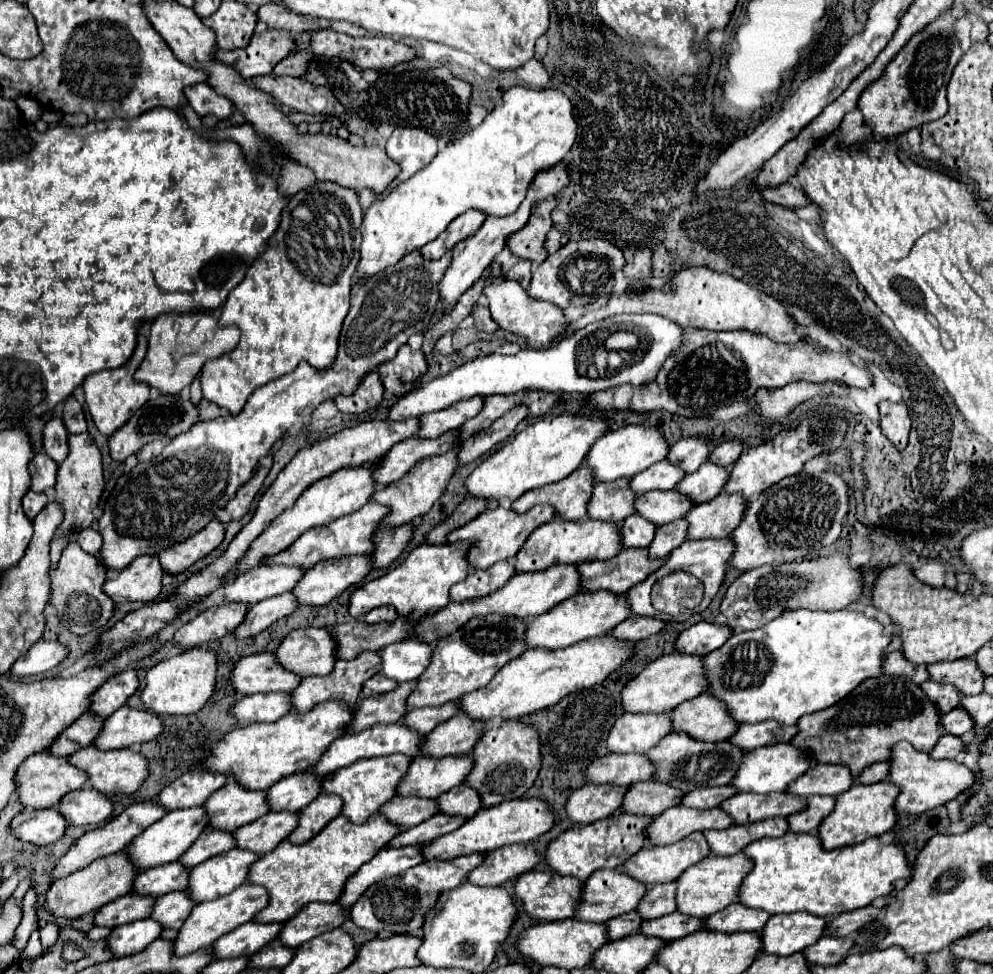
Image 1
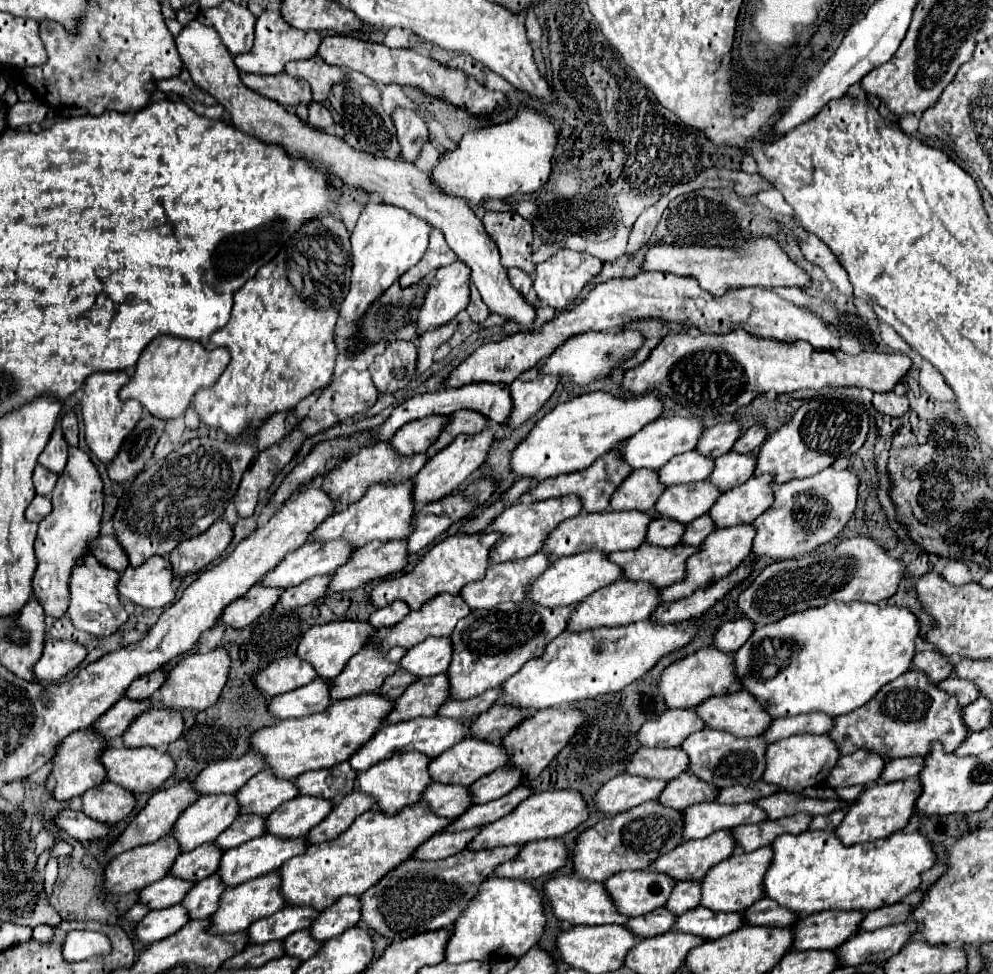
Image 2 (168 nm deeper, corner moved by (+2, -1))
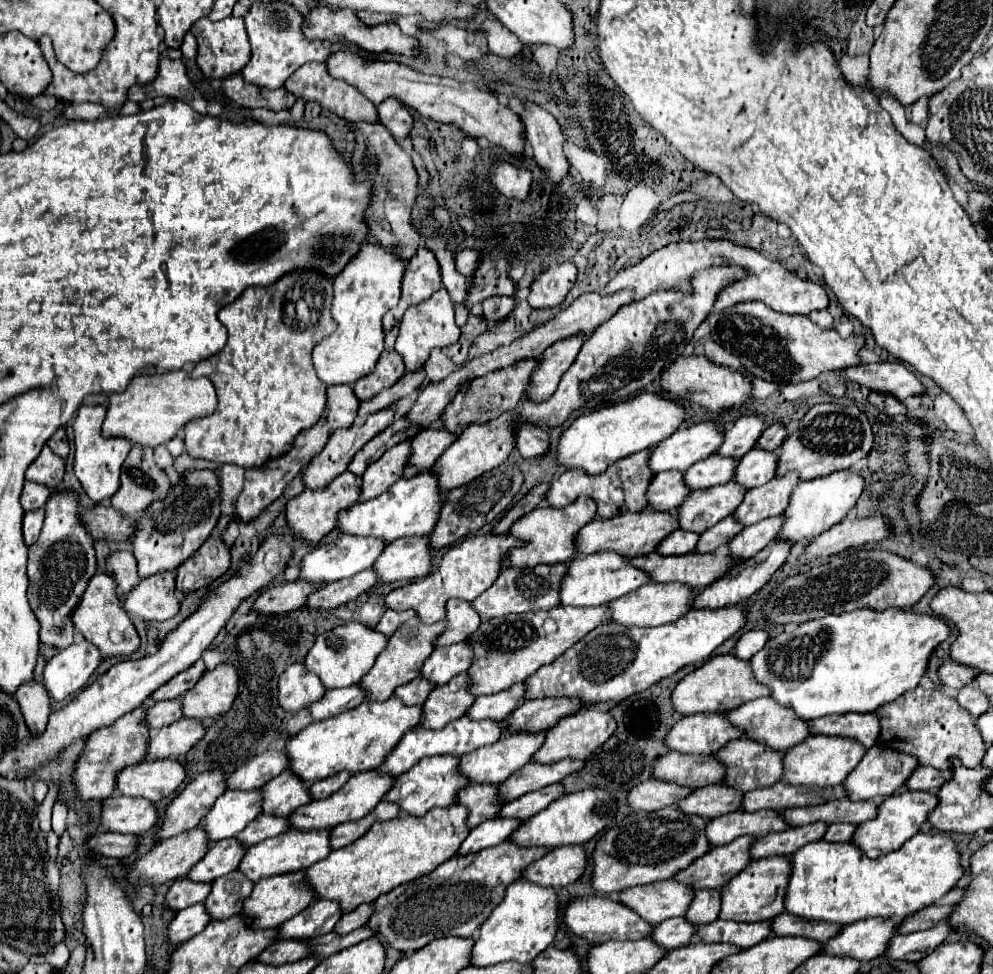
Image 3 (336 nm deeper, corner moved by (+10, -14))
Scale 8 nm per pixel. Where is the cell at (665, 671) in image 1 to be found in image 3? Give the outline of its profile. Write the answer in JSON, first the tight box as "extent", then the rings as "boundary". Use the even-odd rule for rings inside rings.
{"extent":[672,655,770,715],"boundary":[[[718,655],[706,661],[702,667],[686,675],[672,693],[674,709],[682,715],[694,715],[694,713],[728,713],[736,707],[740,707],[746,701],[768,697],[770,687],[758,683],[754,679],[754,673],[750,671],[750,663],[738,659],[736,655]]]}

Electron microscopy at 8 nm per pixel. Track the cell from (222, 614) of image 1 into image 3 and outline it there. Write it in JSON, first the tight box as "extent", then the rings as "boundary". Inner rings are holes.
{"extent":[254,579,322,613],"boundary":[[[296,579],[292,583],[282,583],[278,587],[266,589],[254,603],[254,609],[260,613],[286,613],[306,605],[306,595],[316,591],[322,583],[302,583]]]}

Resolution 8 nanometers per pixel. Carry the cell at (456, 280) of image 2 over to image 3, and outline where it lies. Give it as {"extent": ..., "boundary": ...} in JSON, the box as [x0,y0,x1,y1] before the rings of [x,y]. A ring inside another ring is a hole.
{"extent":[396,289,460,371],"boundary":[[[446,289],[436,291],[430,299],[410,307],[400,323],[400,333],[396,339],[396,353],[402,355],[406,371],[418,371],[426,365],[432,349],[442,349],[454,345],[460,337],[460,329],[454,323],[454,305]]]}

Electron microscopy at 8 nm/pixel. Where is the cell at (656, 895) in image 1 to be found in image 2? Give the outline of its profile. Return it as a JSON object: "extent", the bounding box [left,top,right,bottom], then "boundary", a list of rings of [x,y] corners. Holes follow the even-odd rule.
{"extent":[664,882,700,914],"boundary":[[[676,882],[664,908],[670,910],[670,914],[684,914],[686,910],[696,908],[698,900],[700,900],[700,884],[698,882]]]}

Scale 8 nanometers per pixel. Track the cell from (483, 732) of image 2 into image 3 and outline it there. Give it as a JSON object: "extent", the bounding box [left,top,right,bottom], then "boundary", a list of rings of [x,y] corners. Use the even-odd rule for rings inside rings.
{"extent":[506,699,578,733],"boundary":[[[530,699],[524,701],[506,721],[508,731],[530,731],[540,733],[554,727],[556,719],[578,713],[578,699]]]}

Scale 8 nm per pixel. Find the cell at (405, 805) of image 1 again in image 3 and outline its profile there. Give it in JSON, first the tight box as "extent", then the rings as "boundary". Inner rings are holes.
{"extent":[458,785,504,827],"boundary":[[[468,785],[460,797],[458,797],[460,805],[466,805],[470,809],[470,817],[468,817],[468,825],[476,827],[488,819],[496,819],[498,811],[502,809],[504,803],[498,803],[498,787],[494,785]]]}

